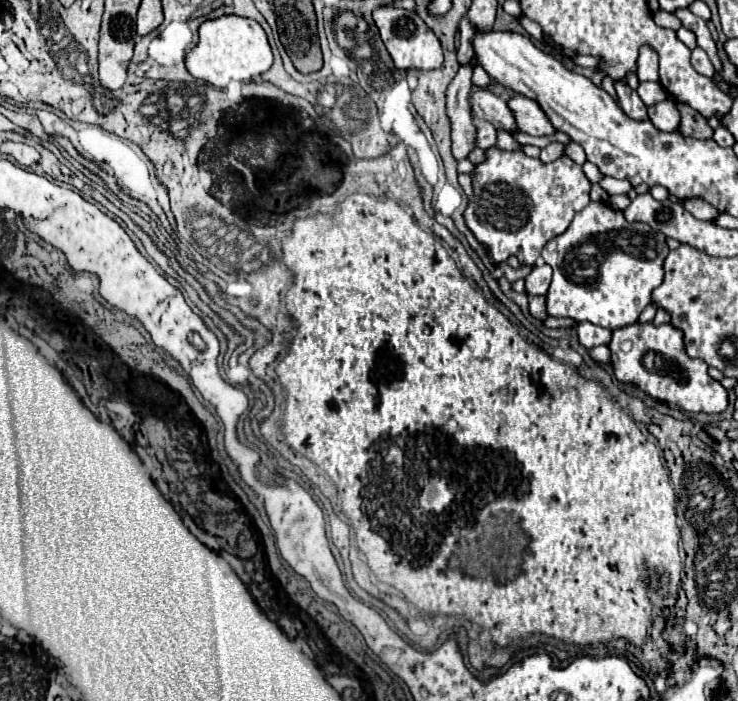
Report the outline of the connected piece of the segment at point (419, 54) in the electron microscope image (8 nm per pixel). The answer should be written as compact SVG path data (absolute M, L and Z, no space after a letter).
M383 5L377 7L373 11L373 21L379 29L379 35L395 63L395 69L421 69L421 71L429 71L429 69L437 69L443 63L443 53L441 53L441 45L437 41L437 37L433 35L433 31L429 31L429 27L417 17L415 11L407 11L407 9L399 9L399 7L391 7L391 5Z

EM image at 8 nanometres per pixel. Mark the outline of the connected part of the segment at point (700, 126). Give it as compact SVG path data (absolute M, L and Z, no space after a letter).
M677 103L677 111L681 115L681 123L677 131L681 135L695 137L695 139L709 139L713 135L713 129L707 125L705 117L701 117L701 113L697 113L693 107L685 103Z

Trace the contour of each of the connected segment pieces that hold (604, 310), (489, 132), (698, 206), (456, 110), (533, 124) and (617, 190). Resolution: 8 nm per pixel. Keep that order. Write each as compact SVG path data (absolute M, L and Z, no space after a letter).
M589 203L581 209L567 231L543 247L541 257L553 269L553 279L545 295L545 311L551 317L571 317L575 321L589 321L601 327L625 327L639 319L641 311L649 305L649 293L661 283L661 261L669 253L665 235L659 233L657 253L657 231L645 223L627 223L621 211L611 209L607 203Z
M489 123L479 125L479 127L477 127L477 147L481 147L481 149L493 147L495 141L497 141L497 135L495 135L495 133L497 133L497 131L495 131L493 125L489 125Z
M701 198L687 199L683 206L694 217L703 221L711 222L719 215L719 212L712 205Z
M459 67L455 79L447 89L447 117L451 123L451 151L453 157L467 159L469 151L475 147L475 125L469 109L471 91L471 67Z
M513 95L507 101L507 107L511 109L519 131L527 135L553 135L555 133L555 129L549 125L545 113L541 111L541 107L535 101L523 95Z
M603 177L603 179L599 181L599 185L601 185L609 195L623 195L623 193L627 193L627 191L631 189L629 181L625 181L625 179L613 179L613 177Z

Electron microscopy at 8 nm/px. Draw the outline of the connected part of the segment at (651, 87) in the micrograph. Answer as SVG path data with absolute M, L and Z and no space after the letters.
M645 81L639 83L637 95L641 97L641 101L643 101L645 105L655 105L655 103L659 103L661 99L667 97L665 89L663 89L659 83L645 83Z

